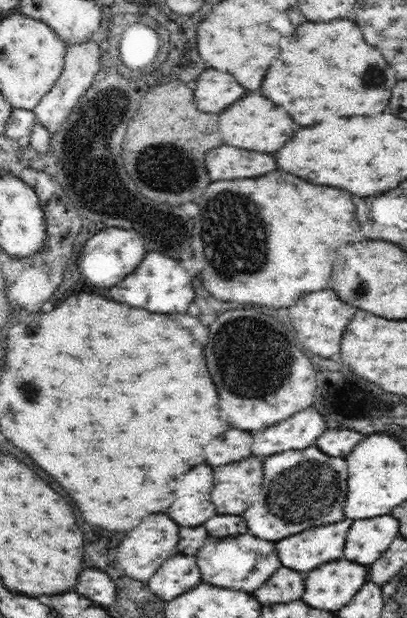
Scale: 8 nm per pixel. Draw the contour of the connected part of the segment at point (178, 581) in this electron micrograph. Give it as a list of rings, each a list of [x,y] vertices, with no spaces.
[[[176,553],[149,579],[149,586],[156,595],[170,601],[188,589],[192,589],[194,585],[198,585],[200,579],[197,556],[186,557]]]

